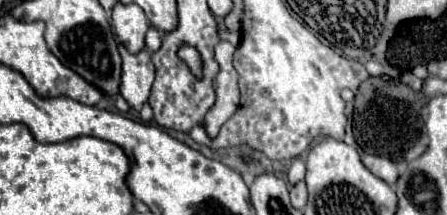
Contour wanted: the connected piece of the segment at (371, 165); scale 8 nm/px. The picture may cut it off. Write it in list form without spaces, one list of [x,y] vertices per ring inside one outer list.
[[[365,156],[365,158],[363,158],[363,164],[365,164],[375,176],[379,176],[381,180],[385,180],[389,186],[393,186],[393,184],[397,182],[397,178],[399,178],[397,166],[395,166],[391,160],[387,160],[387,158],[381,158],[381,156]]]

